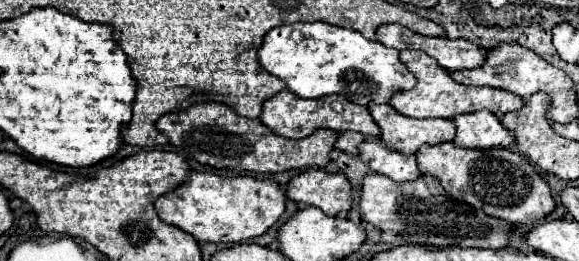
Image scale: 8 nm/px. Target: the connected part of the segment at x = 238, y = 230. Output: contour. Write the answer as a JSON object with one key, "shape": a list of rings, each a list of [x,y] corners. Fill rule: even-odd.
{"shape":[[[192,171],[188,181],[156,201],[160,219],[196,237],[200,243],[240,243],[264,235],[286,211],[286,195],[272,179],[220,177]]]}

